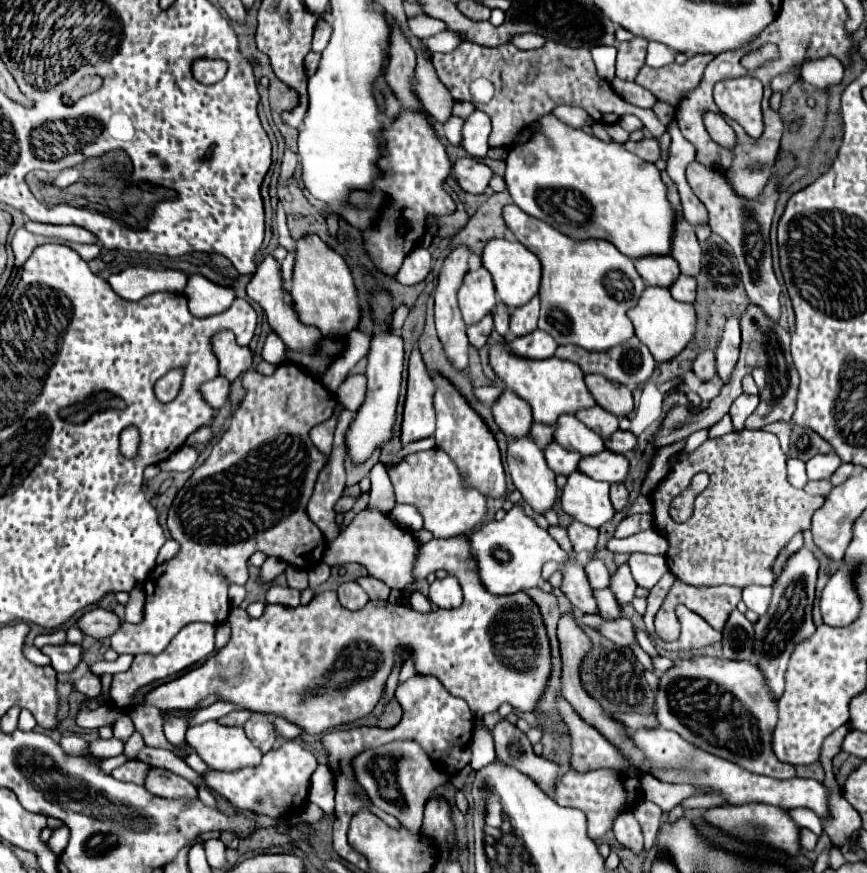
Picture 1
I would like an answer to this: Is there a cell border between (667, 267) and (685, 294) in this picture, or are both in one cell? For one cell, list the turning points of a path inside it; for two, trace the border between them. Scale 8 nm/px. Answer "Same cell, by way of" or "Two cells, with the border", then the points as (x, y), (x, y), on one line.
Two cells, with the border (669, 288), (676, 281), (676, 278), (678, 278), (678, 276), (680, 276), (681, 273)

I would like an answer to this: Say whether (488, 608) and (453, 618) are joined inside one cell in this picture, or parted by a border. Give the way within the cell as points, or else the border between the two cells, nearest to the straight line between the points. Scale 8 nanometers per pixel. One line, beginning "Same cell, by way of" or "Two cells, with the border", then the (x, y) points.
Same cell, by way of (479, 614)

